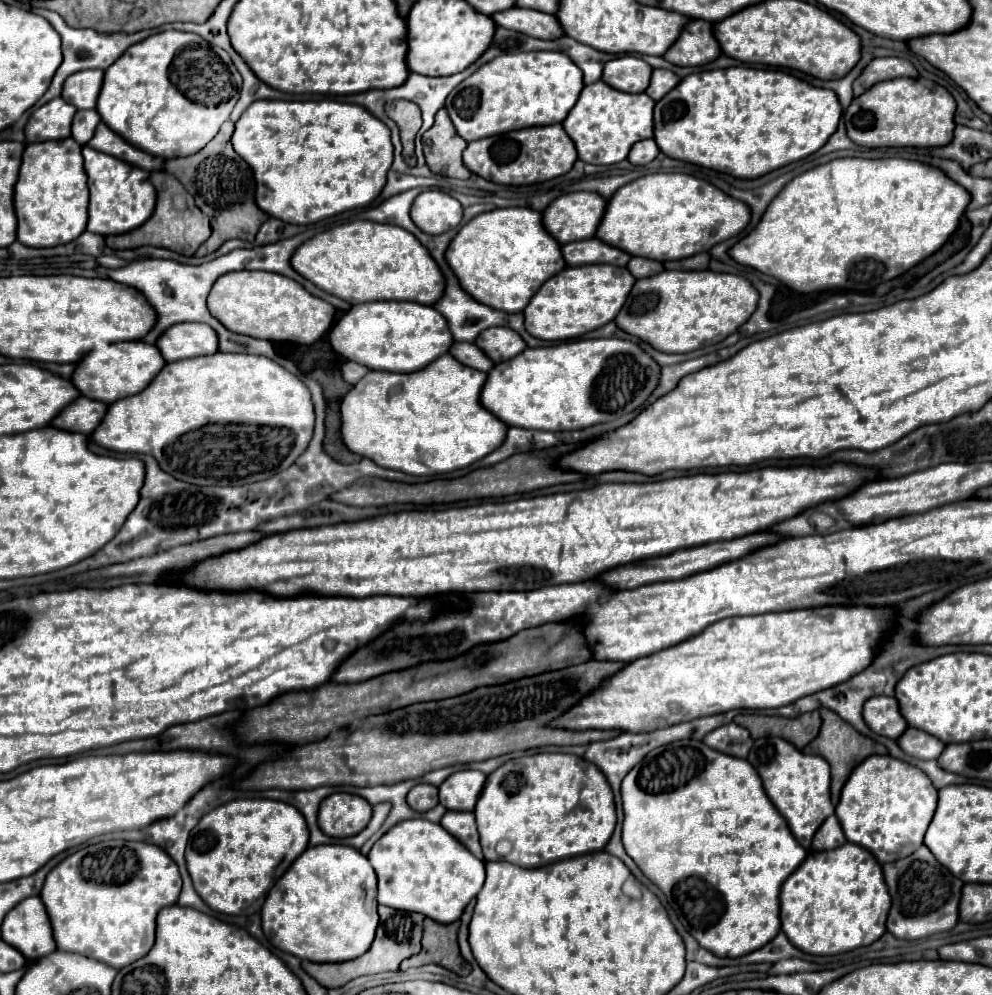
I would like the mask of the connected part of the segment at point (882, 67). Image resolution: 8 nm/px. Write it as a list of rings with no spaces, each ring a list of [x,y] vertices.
[[[875,58],[871,60],[871,64],[863,70],[863,74],[855,80],[853,88],[855,88],[855,96],[863,94],[865,90],[869,90],[871,86],[875,86],[877,82],[883,80],[893,80],[899,76],[907,76],[907,78],[917,78],[917,70],[909,60],[903,58]]]

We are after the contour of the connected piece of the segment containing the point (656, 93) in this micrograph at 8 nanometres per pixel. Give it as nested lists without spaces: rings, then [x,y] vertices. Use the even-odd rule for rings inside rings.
[[[653,70],[651,84],[645,90],[653,100],[661,100],[671,88],[679,84],[679,76],[675,76],[671,70]]]

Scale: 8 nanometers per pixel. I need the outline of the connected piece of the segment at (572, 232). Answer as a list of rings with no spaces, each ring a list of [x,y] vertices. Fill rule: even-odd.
[[[571,192],[571,194],[563,194],[563,196],[555,198],[543,210],[543,226],[547,228],[547,232],[559,244],[567,244],[567,242],[575,242],[575,240],[585,240],[587,236],[595,236],[595,230],[597,230],[601,218],[603,218],[603,212],[605,212],[605,204],[607,204],[607,200],[601,198],[595,192]]]

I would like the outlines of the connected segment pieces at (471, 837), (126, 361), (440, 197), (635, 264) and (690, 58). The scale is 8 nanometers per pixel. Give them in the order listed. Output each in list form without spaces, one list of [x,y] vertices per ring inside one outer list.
[[[447,812],[443,816],[443,828],[451,836],[455,836],[463,846],[467,846],[477,858],[483,860],[479,834],[477,834],[477,824],[475,824],[475,814],[473,812]]]
[[[141,340],[133,342],[115,342],[105,348],[91,350],[73,370],[71,380],[75,380],[75,388],[83,392],[83,396],[93,400],[103,400],[105,404],[117,402],[119,398],[133,396],[147,388],[147,384],[155,378],[155,374],[165,366],[163,356],[151,344]]]
[[[441,190],[421,192],[411,208],[411,220],[427,234],[443,234],[459,226],[463,206]]]
[[[631,258],[631,264],[627,264],[627,270],[633,274],[633,278],[645,278],[645,276],[655,276],[663,270],[661,262],[649,260],[649,258]]]
[[[691,20],[663,58],[677,66],[701,66],[713,62],[721,56],[721,52],[711,26],[713,24],[705,20]]]

